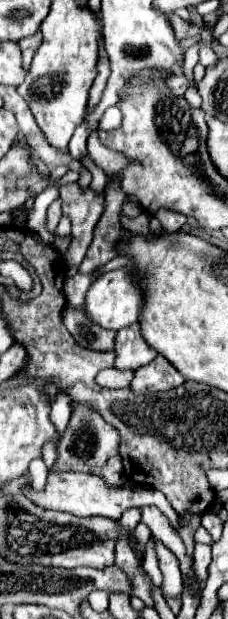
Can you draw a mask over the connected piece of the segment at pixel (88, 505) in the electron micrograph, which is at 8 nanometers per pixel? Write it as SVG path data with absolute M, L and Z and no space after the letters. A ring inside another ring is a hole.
M48 471L48 481L46 481L46 491L34 491L32 485L28 485L24 489L24 495L30 497L36 505L40 505L42 509L52 509L52 511L68 511L72 515L78 515L78 517L92 517L92 515L102 515L102 517L108 517L108 519L120 519L120 515L130 509L130 507L144 507L144 505L156 505L172 523L174 529L178 529L178 513L172 509L172 505L164 499L164 495L152 487L136 487L136 491L132 489L124 489L124 487L106 487L104 485L104 479L102 477L96 477L96 475L86 475L86 473L54 473L54 471Z

